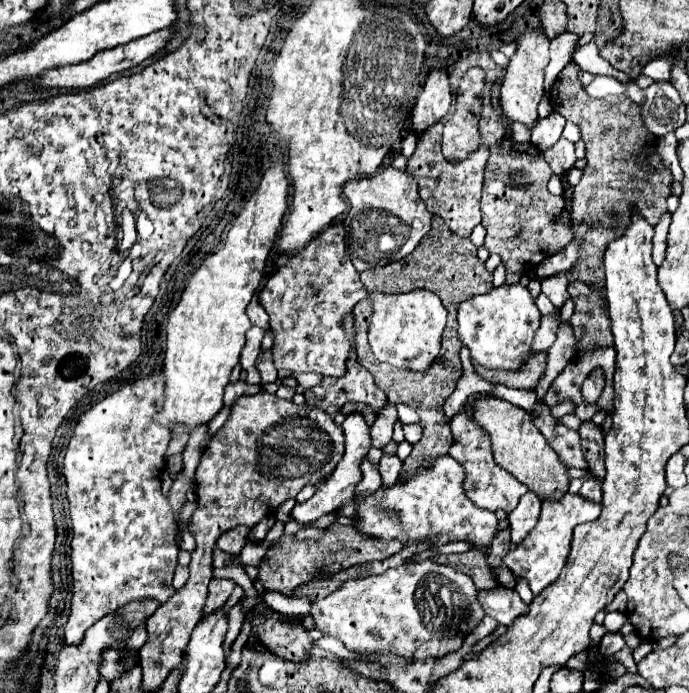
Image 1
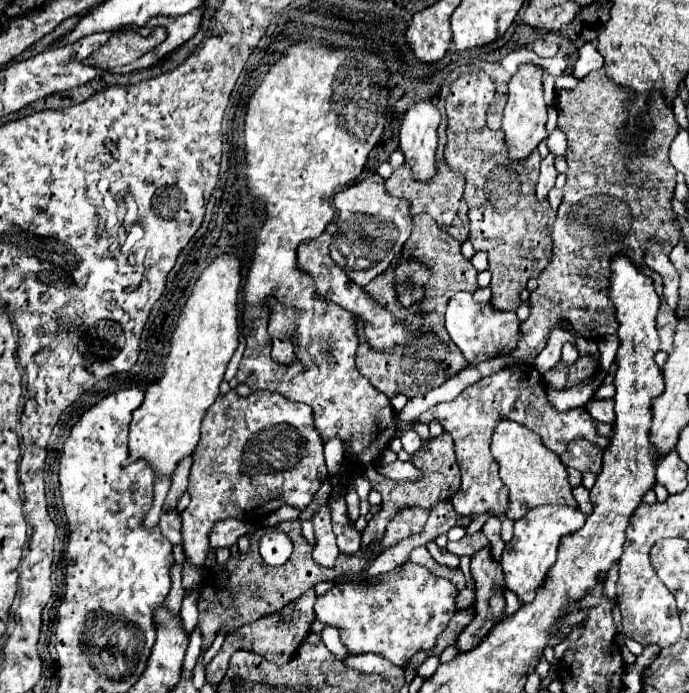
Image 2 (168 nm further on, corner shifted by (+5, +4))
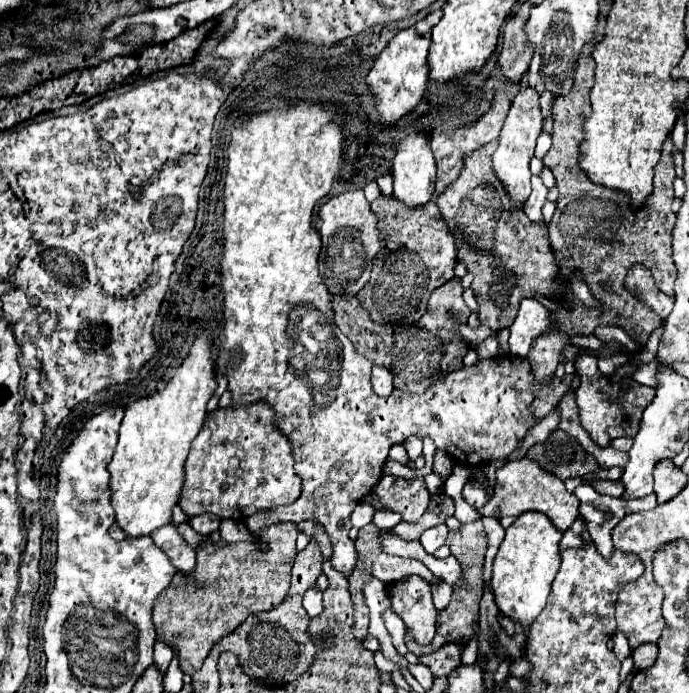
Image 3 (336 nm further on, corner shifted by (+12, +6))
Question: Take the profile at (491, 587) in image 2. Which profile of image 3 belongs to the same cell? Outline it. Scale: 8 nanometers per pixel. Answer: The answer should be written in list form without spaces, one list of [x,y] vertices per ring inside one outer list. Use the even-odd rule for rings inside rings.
[[[448,642],[438,652],[422,656],[420,662],[426,664],[426,666],[430,666],[430,670],[432,670],[434,676],[444,676],[444,674],[448,674],[448,670],[454,670],[456,666],[460,666],[464,648],[466,648],[464,642],[458,642],[458,644]]]

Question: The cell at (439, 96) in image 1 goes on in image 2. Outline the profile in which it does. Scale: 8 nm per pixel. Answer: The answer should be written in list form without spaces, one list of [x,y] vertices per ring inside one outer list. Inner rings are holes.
[[[431,100],[417,102],[407,110],[399,130],[399,150],[405,156],[415,180],[431,180],[437,174],[437,126],[441,122],[439,110]]]

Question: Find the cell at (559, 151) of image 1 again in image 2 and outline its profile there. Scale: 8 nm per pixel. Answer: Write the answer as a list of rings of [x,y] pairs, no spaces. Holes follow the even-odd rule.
[[[551,154],[541,160],[541,174],[539,174],[537,192],[535,192],[535,196],[537,196],[539,200],[545,200],[547,194],[549,194],[549,190],[555,186],[557,170],[555,170],[555,166],[553,166],[553,160],[555,160],[555,156],[551,156]]]

